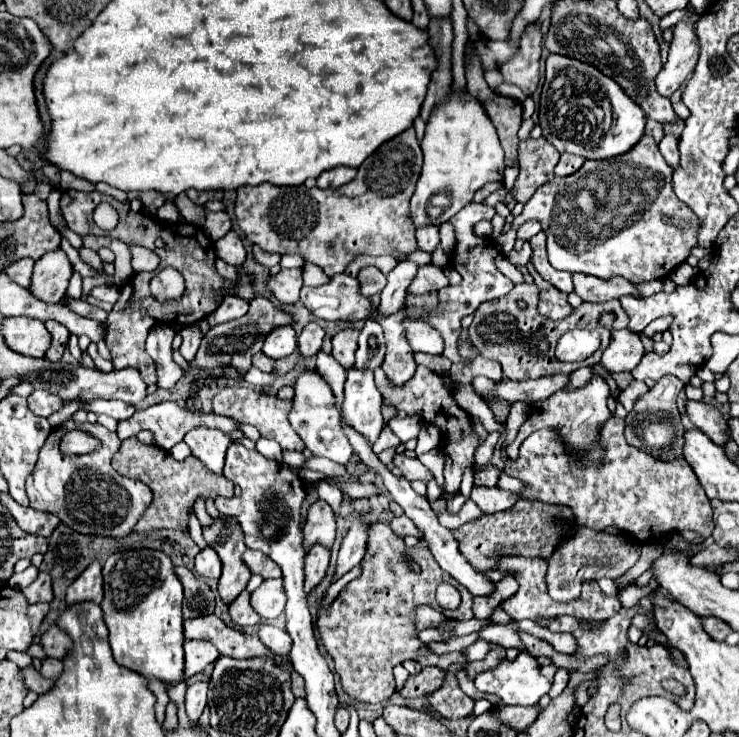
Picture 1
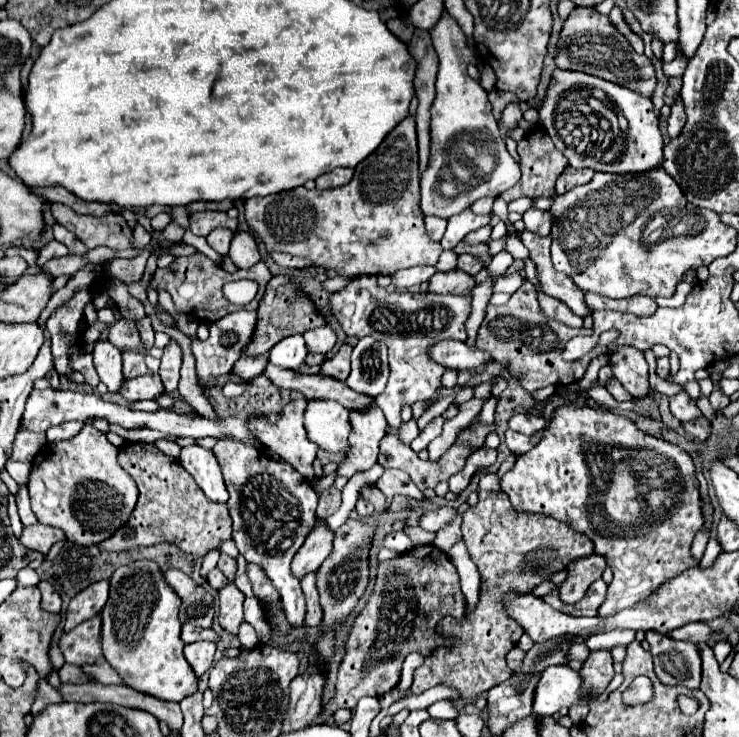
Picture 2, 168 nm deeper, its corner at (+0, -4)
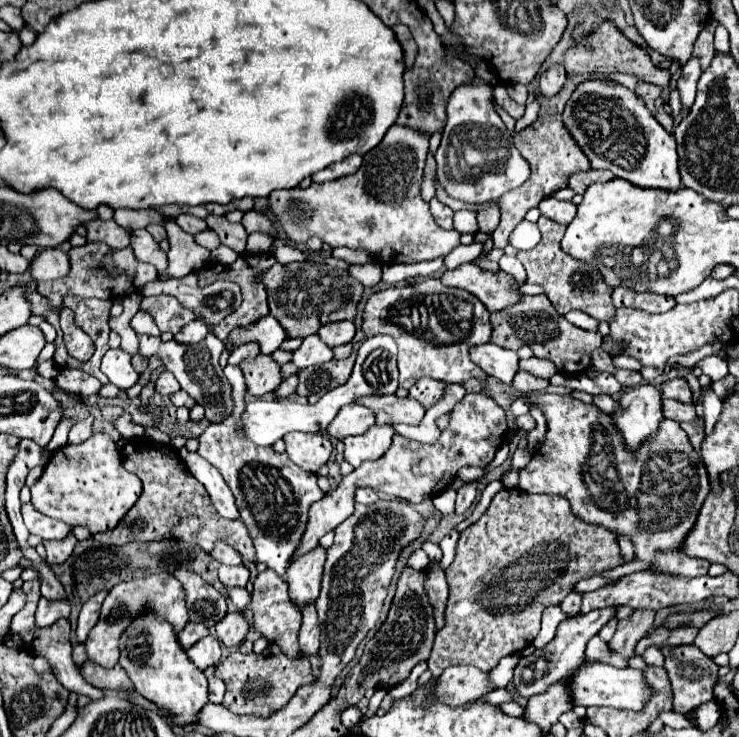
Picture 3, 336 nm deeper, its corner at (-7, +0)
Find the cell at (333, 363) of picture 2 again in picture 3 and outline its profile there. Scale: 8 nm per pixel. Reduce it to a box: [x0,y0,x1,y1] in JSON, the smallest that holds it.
[297,354,355,396]

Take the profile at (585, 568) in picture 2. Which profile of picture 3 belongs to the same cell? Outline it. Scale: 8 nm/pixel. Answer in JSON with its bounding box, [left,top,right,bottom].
[561,592,581,618]

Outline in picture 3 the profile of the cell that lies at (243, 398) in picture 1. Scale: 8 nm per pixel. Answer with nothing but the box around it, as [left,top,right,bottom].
[285,432,331,472]

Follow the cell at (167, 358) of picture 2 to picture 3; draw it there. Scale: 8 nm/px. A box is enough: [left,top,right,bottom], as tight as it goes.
[175,320,209,344]

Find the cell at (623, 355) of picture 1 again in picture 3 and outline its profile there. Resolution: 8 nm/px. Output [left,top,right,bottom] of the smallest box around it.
[611,384,663,452]

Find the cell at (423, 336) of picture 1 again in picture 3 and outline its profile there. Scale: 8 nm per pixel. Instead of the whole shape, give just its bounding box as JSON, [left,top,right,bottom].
[471,344,519,384]

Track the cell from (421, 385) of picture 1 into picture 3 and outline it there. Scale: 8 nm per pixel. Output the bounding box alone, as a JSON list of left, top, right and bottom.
[455,482,477,514]

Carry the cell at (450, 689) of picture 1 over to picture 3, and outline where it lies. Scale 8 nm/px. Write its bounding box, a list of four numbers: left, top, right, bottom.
[573,575,617,593]

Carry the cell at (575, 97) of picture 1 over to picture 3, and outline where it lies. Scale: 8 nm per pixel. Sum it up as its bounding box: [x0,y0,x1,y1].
[563,80,681,190]

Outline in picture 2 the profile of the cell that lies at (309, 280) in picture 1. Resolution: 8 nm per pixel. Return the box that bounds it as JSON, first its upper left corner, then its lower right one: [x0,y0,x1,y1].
[322,276,350,292]

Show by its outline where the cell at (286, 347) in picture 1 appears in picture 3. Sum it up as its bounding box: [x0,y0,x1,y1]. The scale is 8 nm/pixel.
[293,334,333,370]

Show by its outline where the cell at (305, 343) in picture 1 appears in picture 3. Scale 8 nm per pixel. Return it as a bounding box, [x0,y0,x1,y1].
[319,320,355,346]

